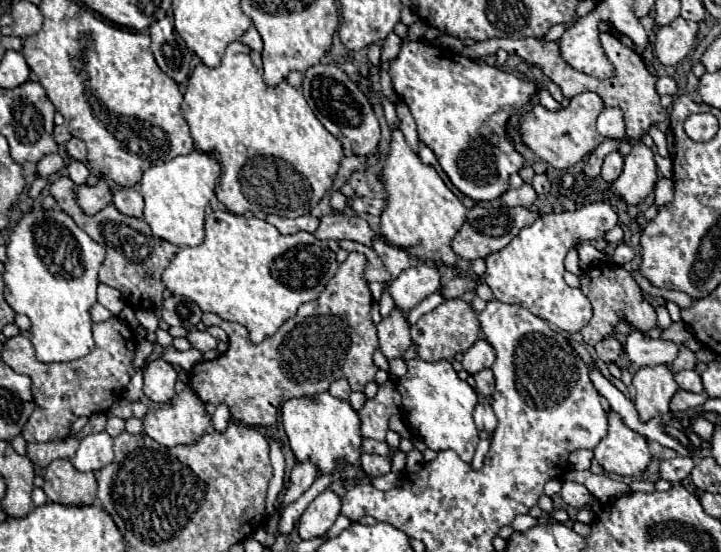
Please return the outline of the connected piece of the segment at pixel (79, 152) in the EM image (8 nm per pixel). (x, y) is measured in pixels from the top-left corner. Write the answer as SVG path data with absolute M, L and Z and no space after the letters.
M69 139L67 141L67 153L73 157L73 159L77 159L77 161L81 161L81 163L85 163L85 159L87 159L87 147L85 147L85 143L81 141L81 139Z

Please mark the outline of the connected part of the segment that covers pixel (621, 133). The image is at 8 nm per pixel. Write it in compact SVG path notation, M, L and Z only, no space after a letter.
M605 107L597 118L597 131L604 138L623 140L625 138L623 111L617 111L613 107Z

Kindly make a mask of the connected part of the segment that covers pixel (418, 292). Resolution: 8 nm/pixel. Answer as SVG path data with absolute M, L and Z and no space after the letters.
M419 265L405 269L395 281L389 285L389 293L401 311L411 311L425 297L435 293L441 287L441 273L437 267Z

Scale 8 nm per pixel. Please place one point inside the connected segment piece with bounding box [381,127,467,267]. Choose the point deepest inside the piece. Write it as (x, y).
(422, 214)

